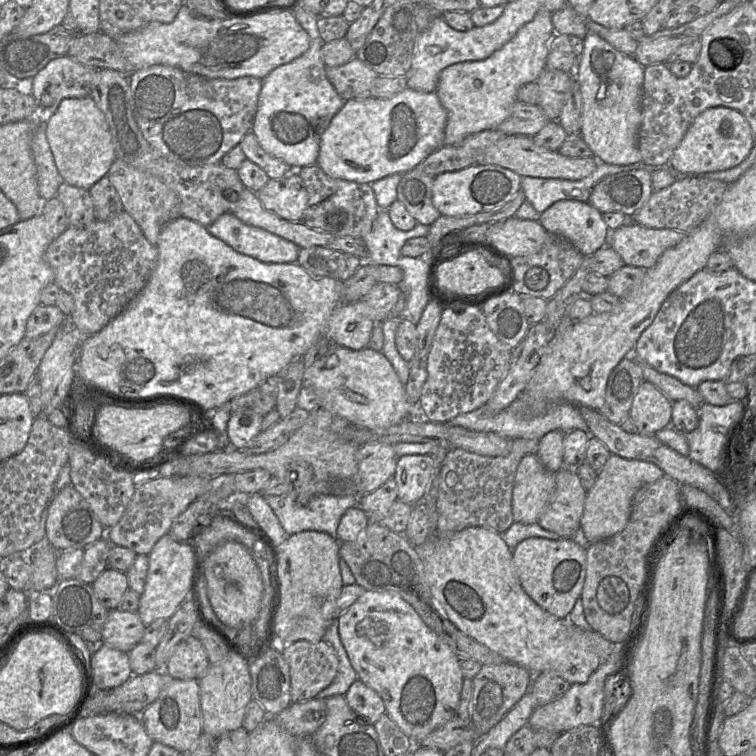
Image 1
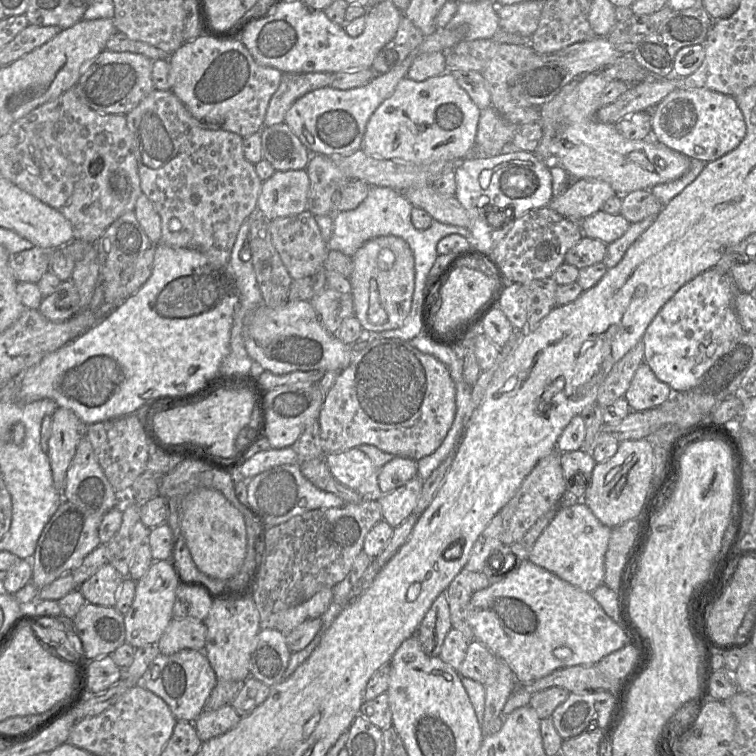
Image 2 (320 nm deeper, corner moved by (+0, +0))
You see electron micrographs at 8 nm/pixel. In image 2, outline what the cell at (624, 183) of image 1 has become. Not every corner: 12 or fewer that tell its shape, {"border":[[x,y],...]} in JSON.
{"border":[[573,179],[546,207],[580,222],[616,192],[606,181]]}

